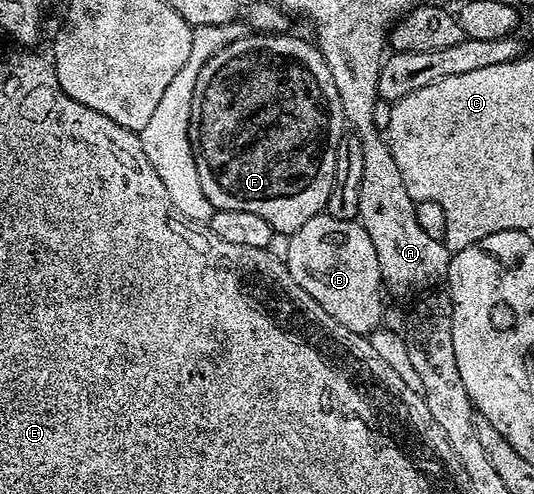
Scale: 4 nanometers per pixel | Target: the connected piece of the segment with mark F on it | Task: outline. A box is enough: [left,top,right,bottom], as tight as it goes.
[190,32,346,235]

